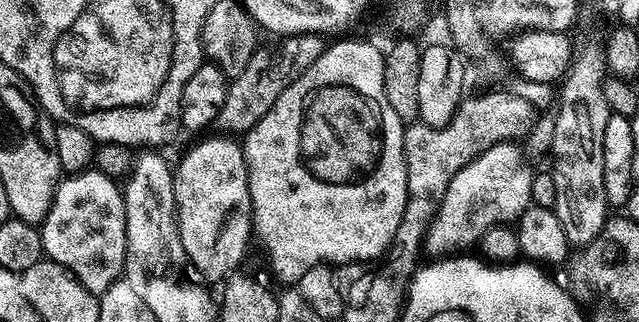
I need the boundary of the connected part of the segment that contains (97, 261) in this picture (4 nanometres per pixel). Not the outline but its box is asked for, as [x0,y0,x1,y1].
[39,170,126,298]

